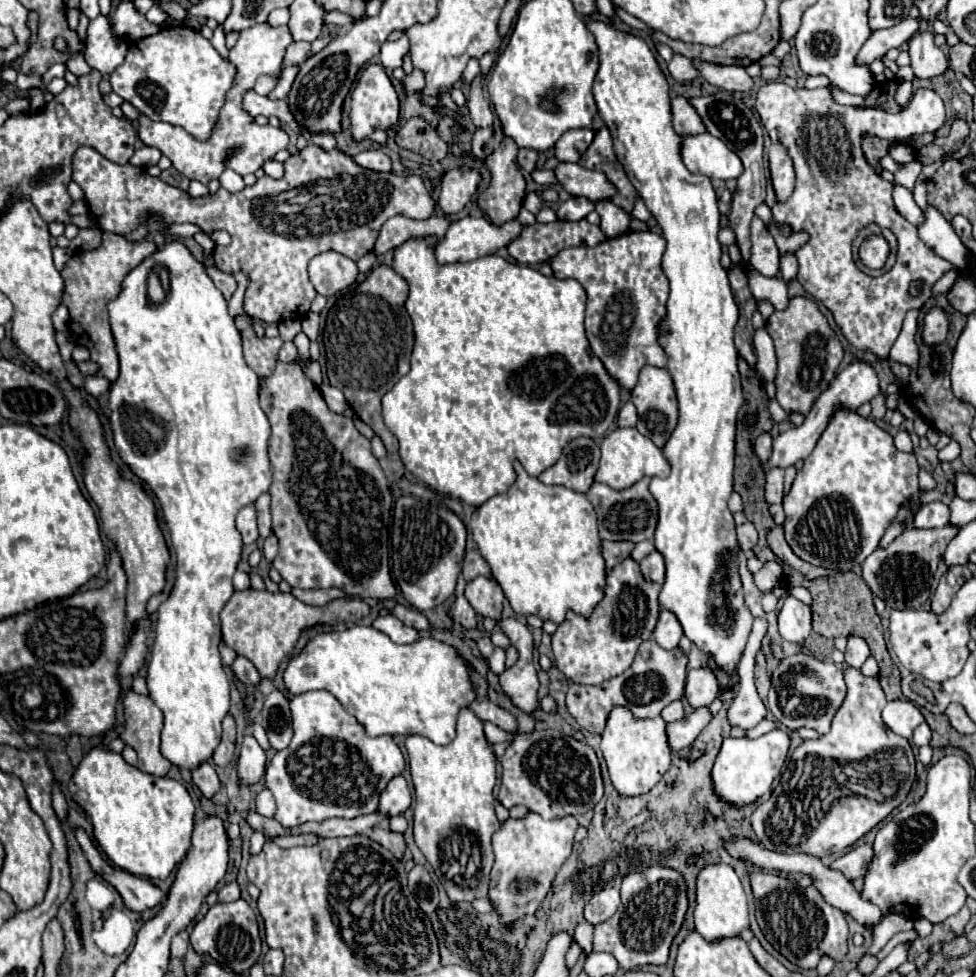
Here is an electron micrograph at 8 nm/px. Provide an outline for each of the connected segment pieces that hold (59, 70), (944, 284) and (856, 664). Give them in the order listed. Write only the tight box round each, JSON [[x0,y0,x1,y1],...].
[[42,64,66,86],[932,268,958,296],[846,636,870,668]]

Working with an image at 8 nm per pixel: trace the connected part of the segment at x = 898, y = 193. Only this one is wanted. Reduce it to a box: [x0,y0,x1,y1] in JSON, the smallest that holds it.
[894,184,926,226]

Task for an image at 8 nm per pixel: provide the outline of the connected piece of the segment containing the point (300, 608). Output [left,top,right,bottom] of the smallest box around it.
[220,590,368,678]

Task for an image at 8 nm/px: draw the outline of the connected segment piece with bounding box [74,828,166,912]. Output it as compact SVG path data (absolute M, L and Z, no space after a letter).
M76 828L74 832L76 832L76 840L78 840L86 860L90 862L92 870L96 874L100 874L106 882L110 882L120 892L120 896L124 898L124 902L130 910L142 912L142 910L150 910L156 906L164 906L166 894L158 886L154 886L146 878L134 876L126 870L120 870L114 864L108 864L84 828Z

